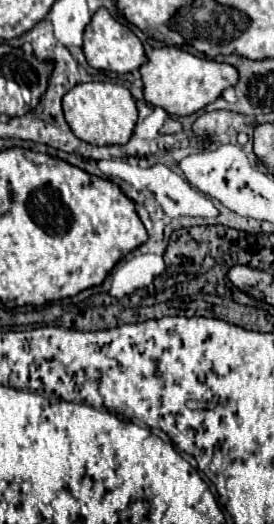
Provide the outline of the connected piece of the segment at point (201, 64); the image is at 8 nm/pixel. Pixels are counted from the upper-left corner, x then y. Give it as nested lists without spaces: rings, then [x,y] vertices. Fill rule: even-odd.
[[[163,46],[147,52],[147,62],[139,68],[143,80],[145,100],[153,106],[167,110],[171,116],[189,116],[209,102],[217,100],[227,86],[237,82],[237,70],[229,64],[221,64],[209,58],[197,58],[181,48]]]

